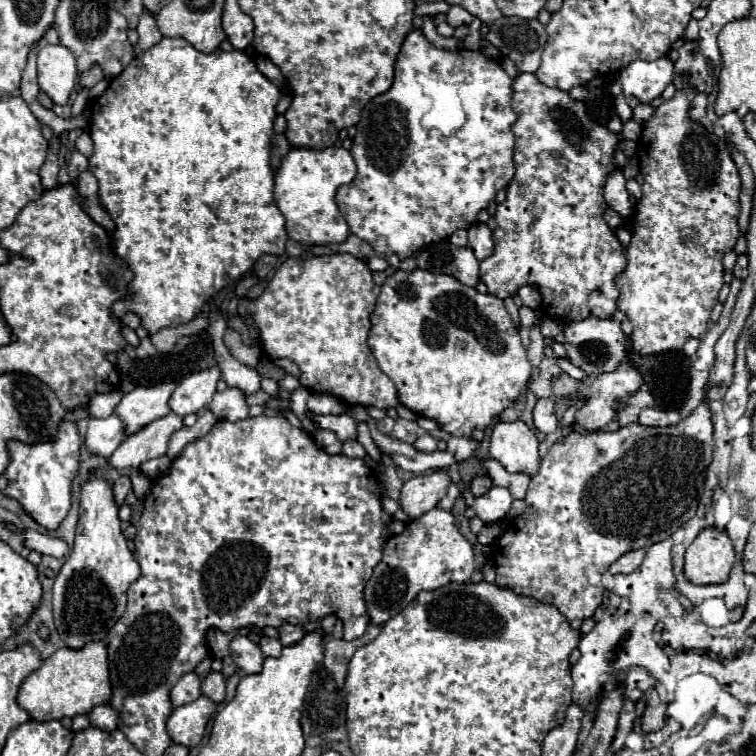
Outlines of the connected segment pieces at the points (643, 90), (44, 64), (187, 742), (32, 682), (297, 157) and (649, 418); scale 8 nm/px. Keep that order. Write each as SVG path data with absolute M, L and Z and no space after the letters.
M662 56L654 62L642 62L636 60L628 68L620 70L618 82L624 88L626 96L636 96L640 102L650 102L658 98L664 88L672 82L674 64Z
M48 44L38 52L38 84L52 98L54 104L64 106L70 102L76 80L76 58L68 48L60 44Z
M200 696L198 700L180 708L174 708L168 718L168 734L172 742L182 744L186 748L198 746L214 710L216 704L206 696Z
M88 642L80 650L60 648L44 664L32 672L20 686L18 706L34 720L60 720L78 714L88 714L94 706L106 704L112 696L108 648L104 642Z
M292 148L286 154L286 158L282 160L282 166L280 166L280 170L276 172L276 178L274 178L276 180L274 202L286 218L288 236L296 242L302 242L302 244L340 244L340 242L344 242L350 232L348 232L346 220L338 212L334 196L336 196L336 190L342 184L352 182L354 176L356 176L356 164L354 164L354 160L352 160L352 156L346 148L328 148L324 152L308 152L308 148L306 150Z
M644 408L640 412L640 424L644 426L668 426L668 418L666 418L666 412L660 410L660 408Z

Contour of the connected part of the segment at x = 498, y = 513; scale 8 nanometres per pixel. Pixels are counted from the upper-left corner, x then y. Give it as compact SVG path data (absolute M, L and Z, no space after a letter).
M492 486L484 496L474 498L472 508L484 524L492 524L506 516L506 512L510 510L510 504L512 504L510 492L506 488Z

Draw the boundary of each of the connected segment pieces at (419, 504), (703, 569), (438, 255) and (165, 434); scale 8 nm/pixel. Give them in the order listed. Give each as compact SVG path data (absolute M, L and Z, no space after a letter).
M446 470L414 476L408 482L404 482L398 502L410 518L416 518L432 510L446 496L448 486L450 486L450 474Z
M706 528L688 546L684 574L694 584L722 584L734 566L734 544L724 530Z
M450 240L432 244L424 248L416 256L418 268L428 270L432 274L446 274L456 278L466 286L478 286L480 282L480 264L472 252L472 248L458 248Z
M170 412L164 418L158 418L138 430L136 434L130 434L124 444L110 456L110 464L118 470L124 468L138 468L142 462L150 458L164 456L168 450L168 440L174 432L182 428L182 416Z

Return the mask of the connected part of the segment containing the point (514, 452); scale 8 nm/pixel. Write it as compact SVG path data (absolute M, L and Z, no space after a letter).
M498 422L490 436L490 456L508 472L534 476L540 468L538 438L524 422Z

